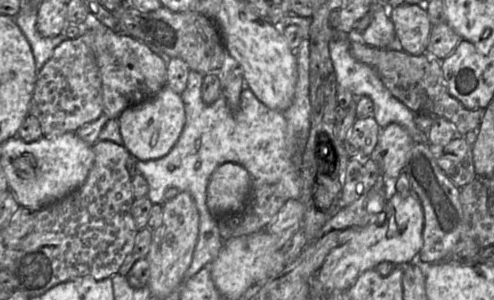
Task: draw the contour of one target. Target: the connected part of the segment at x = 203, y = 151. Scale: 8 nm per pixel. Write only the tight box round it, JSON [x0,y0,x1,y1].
[136,71,303,282]

